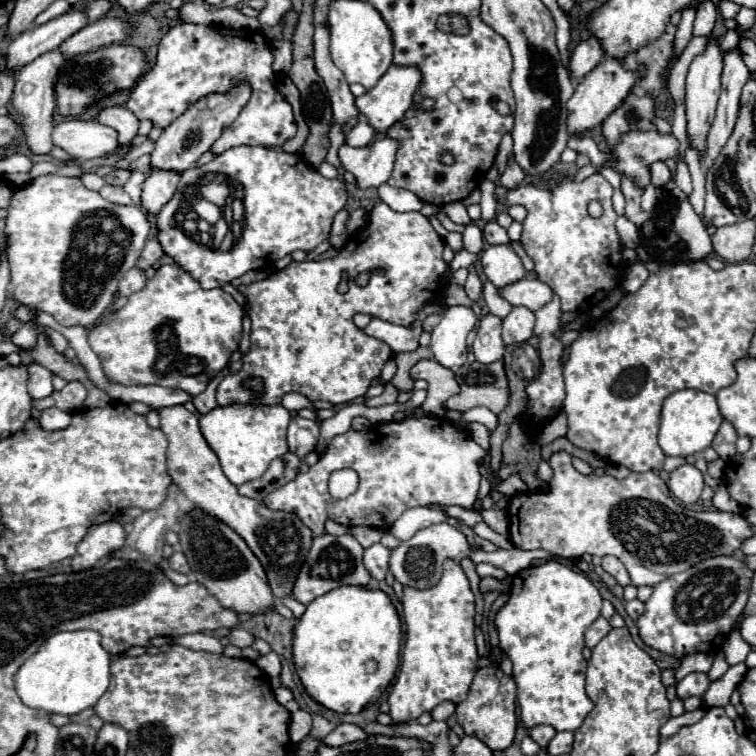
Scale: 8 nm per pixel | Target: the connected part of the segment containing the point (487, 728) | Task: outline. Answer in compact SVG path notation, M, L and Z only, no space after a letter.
M488 665L476 671L468 697L456 705L456 717L466 735L474 735L494 751L504 751L512 745L516 733L516 683L502 673L498 665Z

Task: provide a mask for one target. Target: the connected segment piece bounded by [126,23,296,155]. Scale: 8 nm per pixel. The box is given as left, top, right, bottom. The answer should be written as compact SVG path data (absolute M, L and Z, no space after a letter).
M182 23L162 37L154 67L138 79L136 87L130 91L126 107L138 119L150 119L154 125L164 129L200 97L226 93L238 81L248 79L252 85L252 97L240 111L236 123L232 123L214 143L212 151L220 155L238 145L282 147L286 139L294 137L296 123L290 103L276 91L278 77L272 71L272 61L270 43L260 31L232 31L210 25Z

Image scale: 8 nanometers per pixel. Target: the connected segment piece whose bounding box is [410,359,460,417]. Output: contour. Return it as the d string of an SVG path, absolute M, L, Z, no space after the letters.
M420 359L410 369L410 377L428 381L428 392L432 395L432 400L425 400L422 409L427 415L434 417L442 417L446 413L444 401L460 391L458 383L454 379L454 373L432 359Z

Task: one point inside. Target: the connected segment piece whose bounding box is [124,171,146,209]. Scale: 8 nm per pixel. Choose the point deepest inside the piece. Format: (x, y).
(134, 187)

